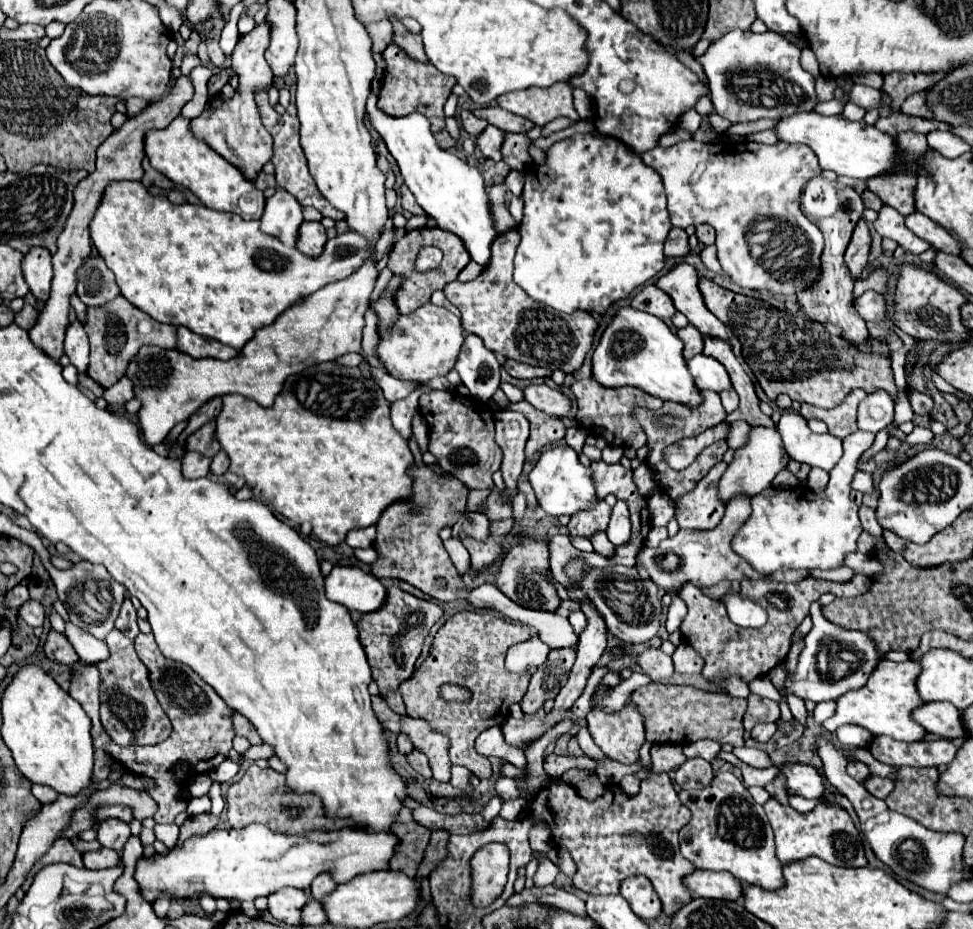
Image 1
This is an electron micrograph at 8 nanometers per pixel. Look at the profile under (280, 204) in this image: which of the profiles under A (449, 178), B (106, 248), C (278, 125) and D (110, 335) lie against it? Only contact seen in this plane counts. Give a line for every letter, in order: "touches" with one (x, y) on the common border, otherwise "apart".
A: apart
B: touches (274, 236)
C: touches (290, 194)
D: apart

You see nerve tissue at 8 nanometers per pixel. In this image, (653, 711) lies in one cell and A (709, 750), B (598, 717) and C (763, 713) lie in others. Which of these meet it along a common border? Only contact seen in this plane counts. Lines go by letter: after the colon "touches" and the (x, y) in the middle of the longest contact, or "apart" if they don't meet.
A: touches (703, 739)
B: touches (642, 714)
C: touches (744, 714)

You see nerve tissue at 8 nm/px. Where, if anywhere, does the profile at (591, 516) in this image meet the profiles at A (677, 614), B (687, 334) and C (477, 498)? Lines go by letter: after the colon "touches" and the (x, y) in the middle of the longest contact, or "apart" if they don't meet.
A: apart
B: apart
C: apart

